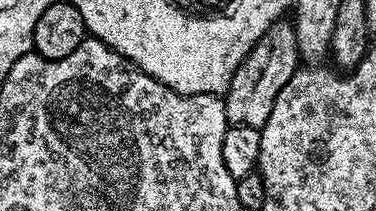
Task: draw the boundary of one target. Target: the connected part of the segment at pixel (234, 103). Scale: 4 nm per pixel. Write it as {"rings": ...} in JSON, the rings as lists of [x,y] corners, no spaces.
{"rings":[[[282,18],[265,31],[265,36],[249,51],[247,58],[235,70],[231,86],[223,94],[225,118],[230,125],[262,128],[271,118],[271,106],[279,98],[279,90],[297,73],[299,53],[295,42],[295,30],[288,19]]]}

